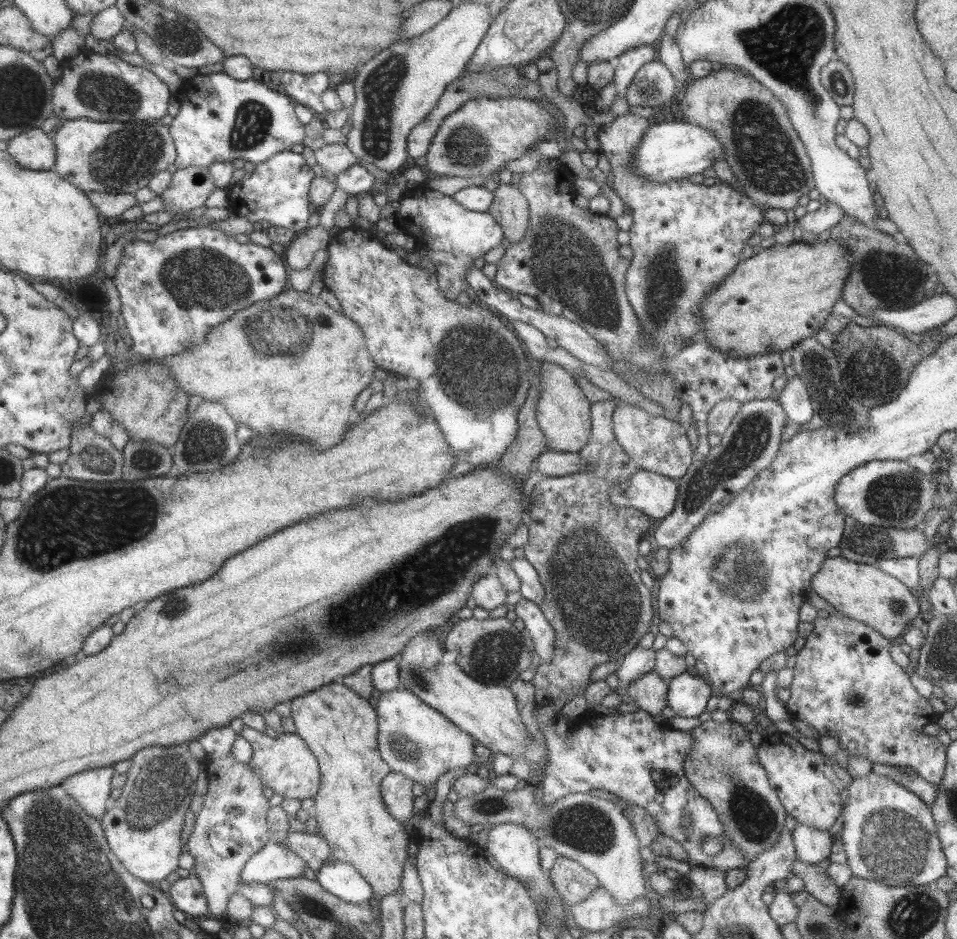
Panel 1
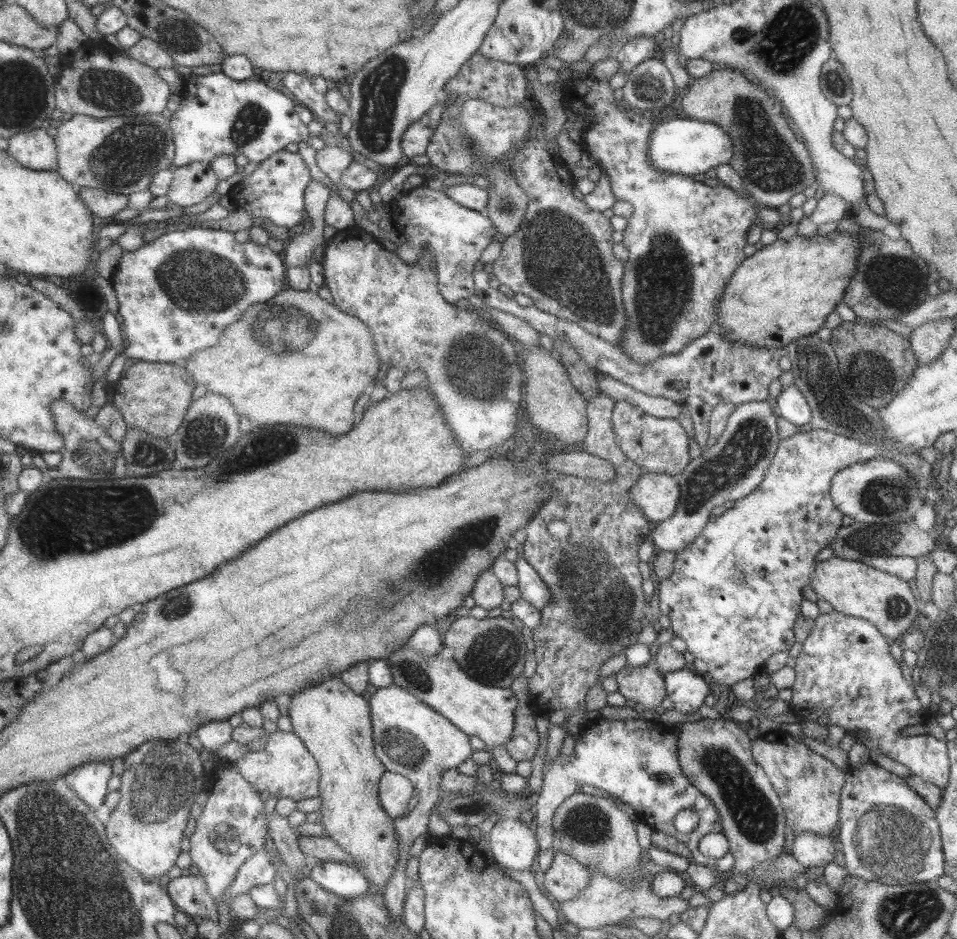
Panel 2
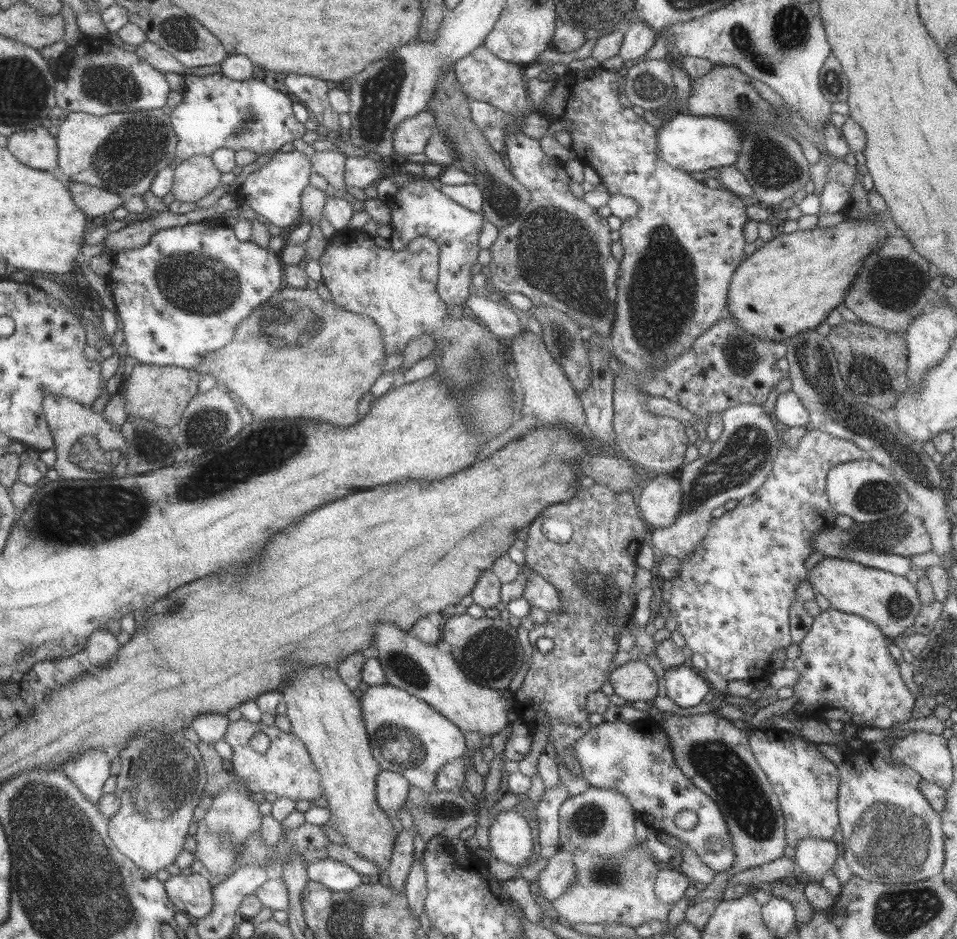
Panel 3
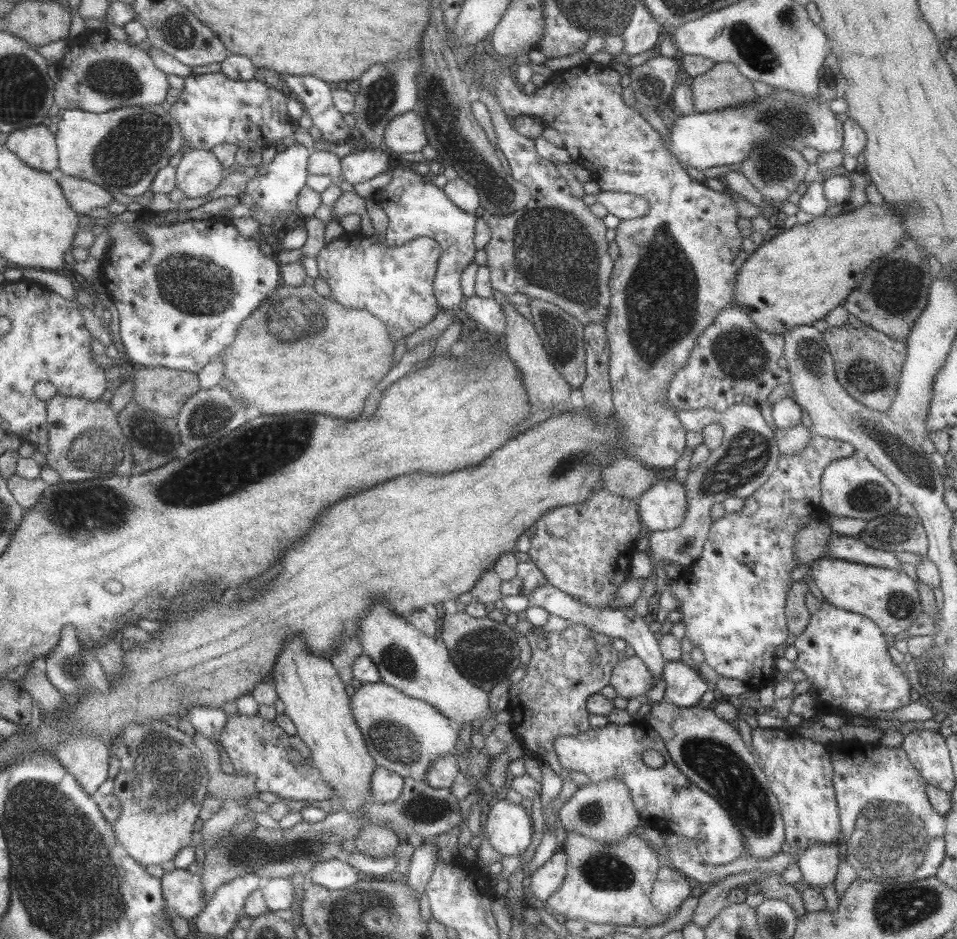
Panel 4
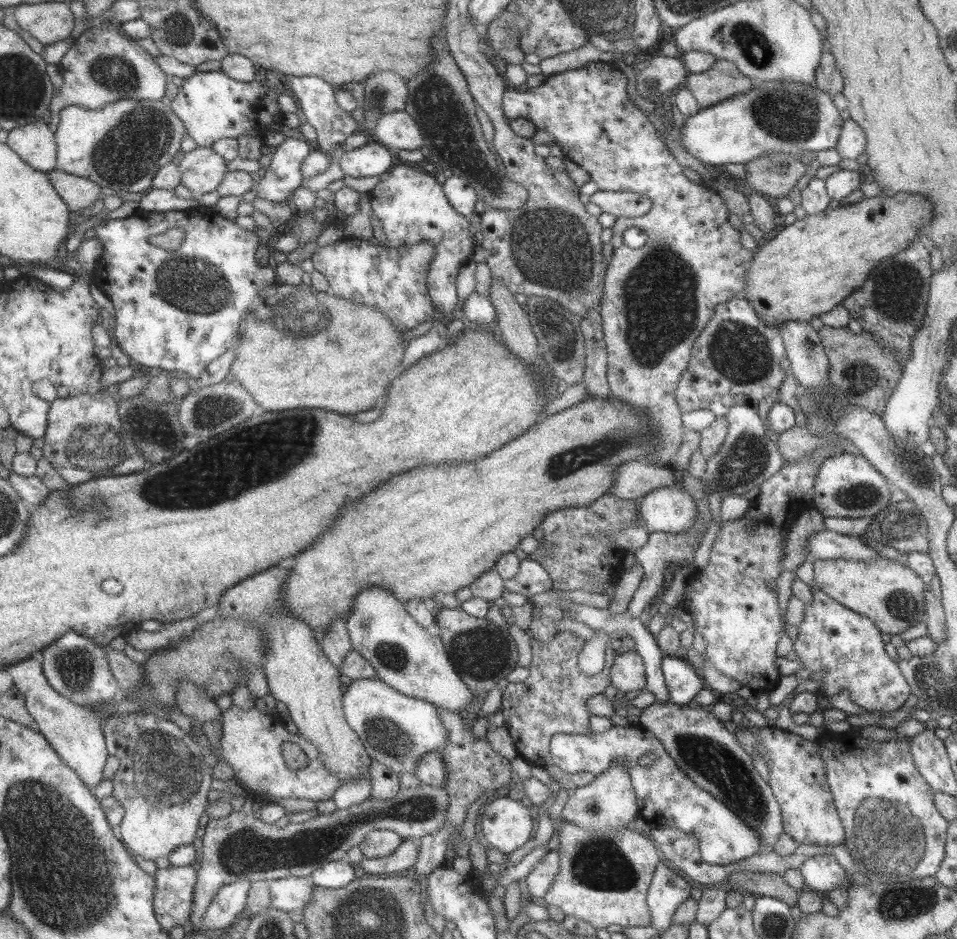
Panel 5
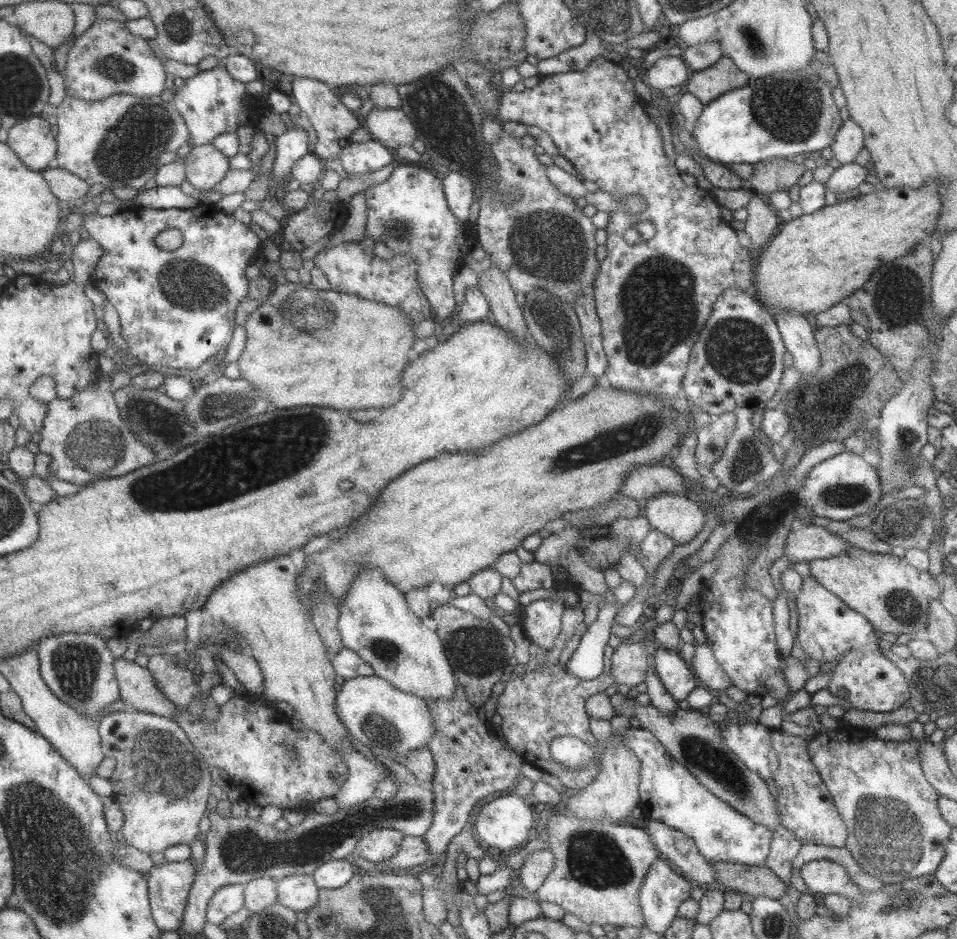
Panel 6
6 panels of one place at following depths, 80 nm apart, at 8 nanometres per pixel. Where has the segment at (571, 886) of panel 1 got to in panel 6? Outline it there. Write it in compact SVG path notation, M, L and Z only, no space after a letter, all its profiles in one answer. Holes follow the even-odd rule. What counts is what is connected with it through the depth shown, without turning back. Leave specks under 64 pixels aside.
M548 848L528 854L523 860L518 874L519 881L525 888L525 893L531 896L551 870L553 870L553 855Z

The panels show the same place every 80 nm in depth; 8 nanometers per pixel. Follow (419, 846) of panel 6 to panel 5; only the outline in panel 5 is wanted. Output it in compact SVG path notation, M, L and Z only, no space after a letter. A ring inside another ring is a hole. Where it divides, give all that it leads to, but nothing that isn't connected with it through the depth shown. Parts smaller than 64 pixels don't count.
M409 837L402 839L389 856L363 858L359 863L359 868L372 876L389 876L398 874L400 871L408 872L408 870L412 870L417 861L417 853L418 843Z

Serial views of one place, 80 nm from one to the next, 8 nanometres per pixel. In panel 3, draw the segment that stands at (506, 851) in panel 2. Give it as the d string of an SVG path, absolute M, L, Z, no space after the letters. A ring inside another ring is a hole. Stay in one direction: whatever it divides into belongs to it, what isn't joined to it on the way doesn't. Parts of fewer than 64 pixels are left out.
M519 808L501 810L490 819L487 847L492 859L509 866L523 867L529 856L534 857L531 846L531 830Z

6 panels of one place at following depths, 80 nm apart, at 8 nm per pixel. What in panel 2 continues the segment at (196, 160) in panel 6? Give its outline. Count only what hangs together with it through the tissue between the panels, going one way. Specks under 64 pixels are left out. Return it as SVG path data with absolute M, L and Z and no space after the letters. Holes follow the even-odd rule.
M195 161L183 166L177 167L172 172L172 179L167 189L168 206L177 204L182 208L201 202L206 196L209 196L217 186L218 178L210 167L210 163Z

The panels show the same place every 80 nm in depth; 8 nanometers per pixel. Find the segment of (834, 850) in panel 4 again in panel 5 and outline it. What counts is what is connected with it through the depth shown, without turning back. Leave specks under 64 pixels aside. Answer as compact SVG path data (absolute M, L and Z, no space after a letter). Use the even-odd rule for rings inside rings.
M817 854L803 861L799 870L807 889L811 891L826 894L846 884L843 868L831 854Z

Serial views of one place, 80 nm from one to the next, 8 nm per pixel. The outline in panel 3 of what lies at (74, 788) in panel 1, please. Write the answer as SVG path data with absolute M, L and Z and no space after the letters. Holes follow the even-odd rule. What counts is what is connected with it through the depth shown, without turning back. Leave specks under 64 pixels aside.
M85 750L65 760L60 768L91 804L99 804L103 784L109 778L110 760L106 752Z

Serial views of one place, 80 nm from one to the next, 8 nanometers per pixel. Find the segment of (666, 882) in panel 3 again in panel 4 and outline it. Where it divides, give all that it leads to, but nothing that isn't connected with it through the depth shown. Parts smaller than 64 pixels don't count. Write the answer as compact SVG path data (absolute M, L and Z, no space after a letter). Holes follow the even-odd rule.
M661 866L649 895L651 904L659 914L669 916L687 897L691 896L693 883L673 868Z

